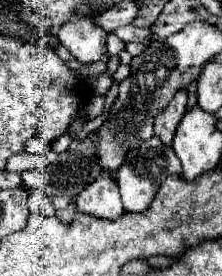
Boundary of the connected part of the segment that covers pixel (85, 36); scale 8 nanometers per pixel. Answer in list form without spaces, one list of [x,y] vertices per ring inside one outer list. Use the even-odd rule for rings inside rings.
[[[72,16],[58,32],[60,44],[66,46],[68,52],[82,64],[96,64],[104,58],[106,38],[108,32],[96,26],[92,18],[80,16]]]

